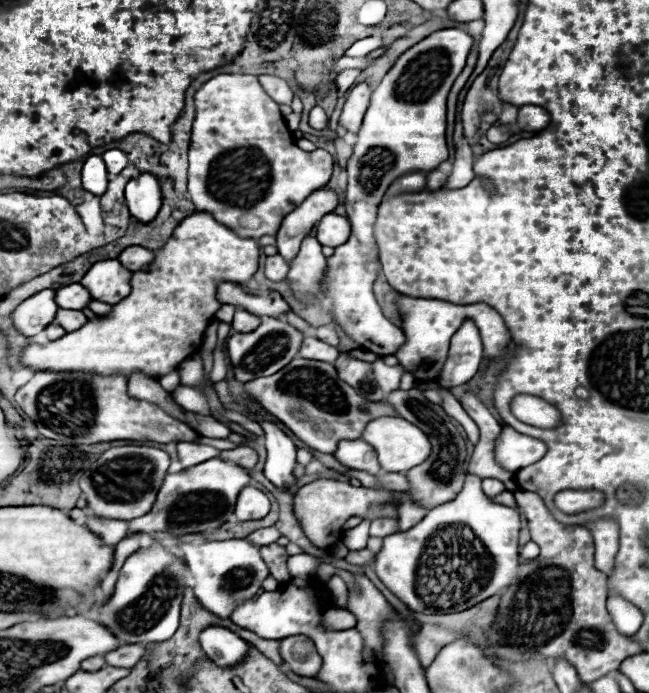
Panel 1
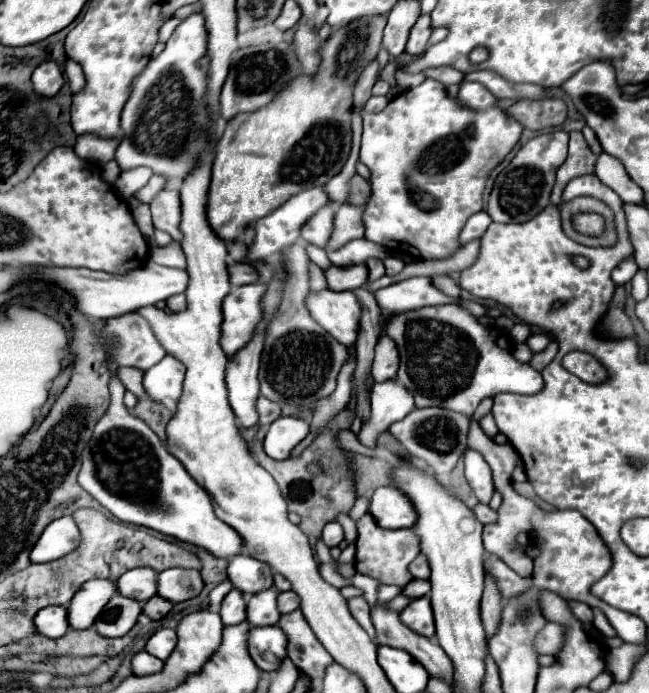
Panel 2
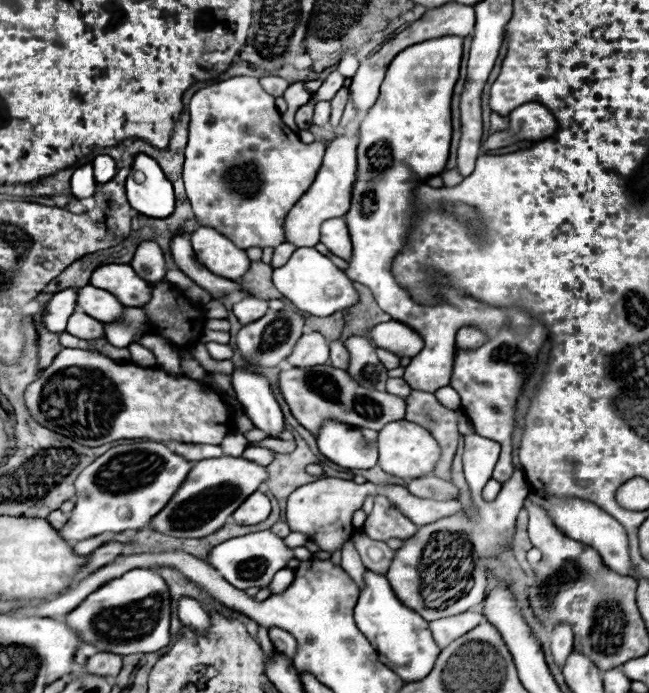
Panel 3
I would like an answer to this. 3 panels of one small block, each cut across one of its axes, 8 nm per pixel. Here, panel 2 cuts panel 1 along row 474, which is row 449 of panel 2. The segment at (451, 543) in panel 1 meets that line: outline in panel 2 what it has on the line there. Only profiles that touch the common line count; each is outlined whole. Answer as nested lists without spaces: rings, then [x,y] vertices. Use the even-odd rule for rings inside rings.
[[[472,448],[466,450],[464,462],[466,462],[466,478],[468,478],[470,486],[472,486],[472,490],[476,492],[476,496],[478,496],[478,500],[482,504],[488,504],[490,498],[492,498],[492,492],[494,492],[490,466],[482,458],[482,454],[474,452]]]

